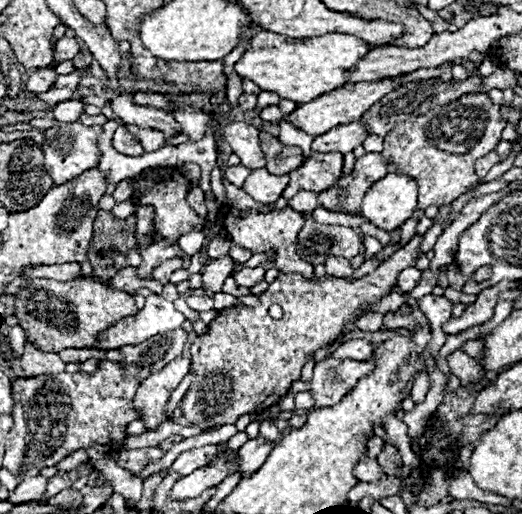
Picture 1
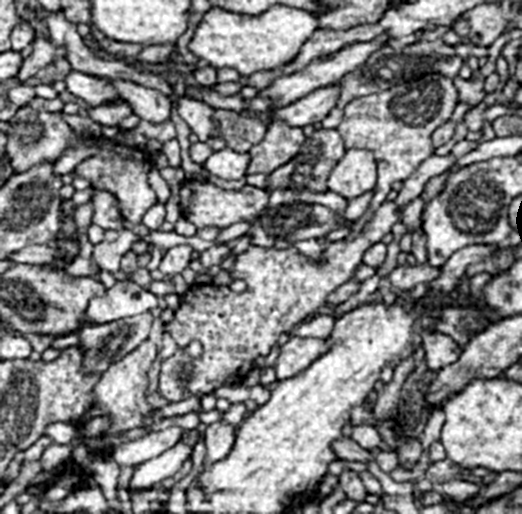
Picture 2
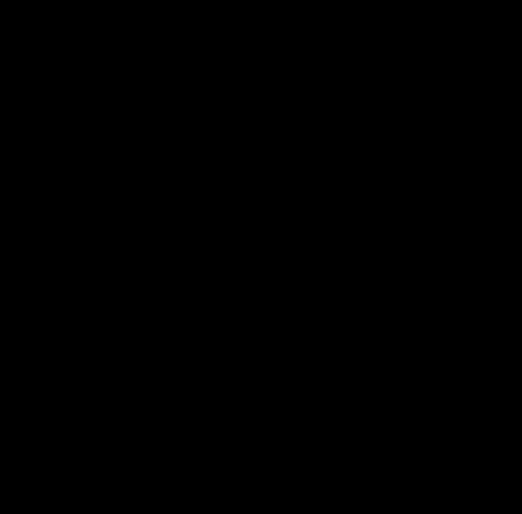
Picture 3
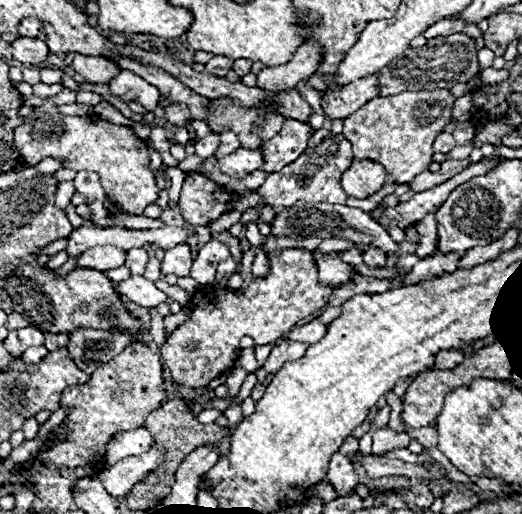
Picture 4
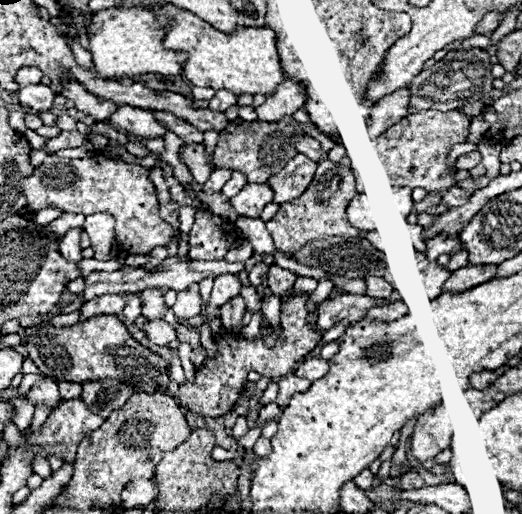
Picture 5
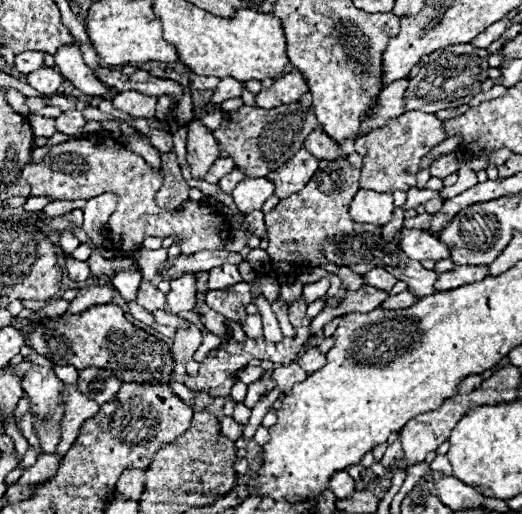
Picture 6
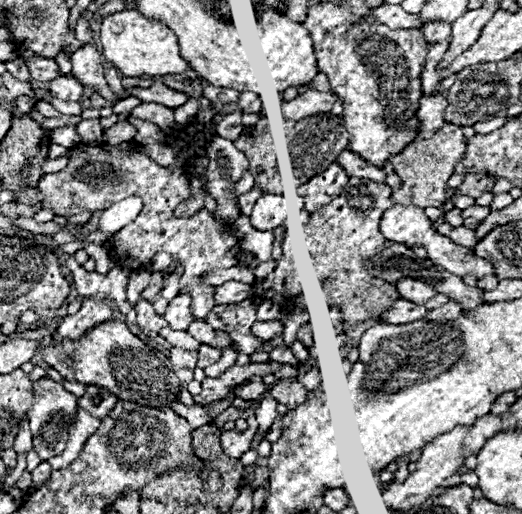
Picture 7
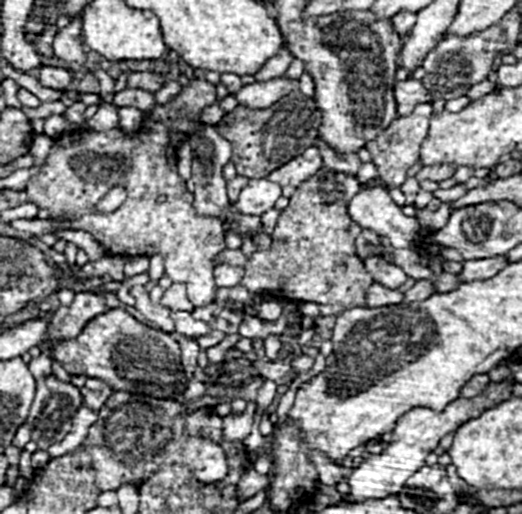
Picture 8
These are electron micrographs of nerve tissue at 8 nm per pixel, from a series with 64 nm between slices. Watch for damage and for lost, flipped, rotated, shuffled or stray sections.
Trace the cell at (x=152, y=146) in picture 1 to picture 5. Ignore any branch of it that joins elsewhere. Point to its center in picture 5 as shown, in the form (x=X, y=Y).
(x=139, y=121)

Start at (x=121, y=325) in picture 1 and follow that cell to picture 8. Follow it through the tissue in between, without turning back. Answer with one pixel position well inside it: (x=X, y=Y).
(x=185, y=323)

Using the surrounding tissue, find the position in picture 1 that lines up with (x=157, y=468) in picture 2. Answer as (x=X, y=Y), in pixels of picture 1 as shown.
(x=186, y=488)

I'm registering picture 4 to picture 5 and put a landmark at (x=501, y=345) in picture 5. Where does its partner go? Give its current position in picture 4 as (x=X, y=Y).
(x=477, y=327)

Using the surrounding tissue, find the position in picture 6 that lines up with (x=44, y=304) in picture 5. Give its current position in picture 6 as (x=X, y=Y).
(x=41, y=288)

